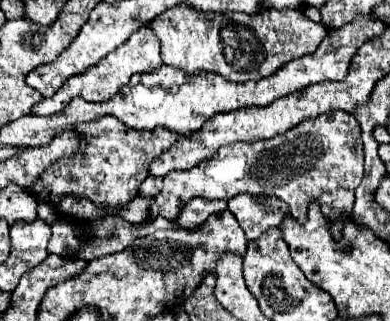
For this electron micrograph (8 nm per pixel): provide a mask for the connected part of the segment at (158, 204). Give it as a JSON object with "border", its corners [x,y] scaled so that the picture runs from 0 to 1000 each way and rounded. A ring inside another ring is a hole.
{"border":[[[833,349],[818,355],[803,374],[777,374],[756,399],[695,430],[695,436],[669,436],[669,442],[644,442],[644,449],[592,449],[562,461],[556,486],[510,505],[510,517],[490,530],[459,530],[459,536],[433,536],[418,555],[418,592],[392,617],[382,642],[382,679],[367,692],[346,698],[351,710],[377,704],[387,685],[403,673],[418,679],[454,679],[469,648],[479,642],[485,623],[515,611],[515,617],[572,617],[587,623],[618,598],[638,604],[674,604],[674,611],[710,611],[726,629],[736,629],[746,667],[762,685],[782,685],[787,667],[787,636],[808,617],[823,636],[823,660],[859,692],[854,735],[874,735],[874,667],[895,667],[910,629],[910,586],[926,573],[931,555],[931,461],[926,461],[926,411],[921,411],[921,380],[905,368],[905,355],[890,349]]]}

